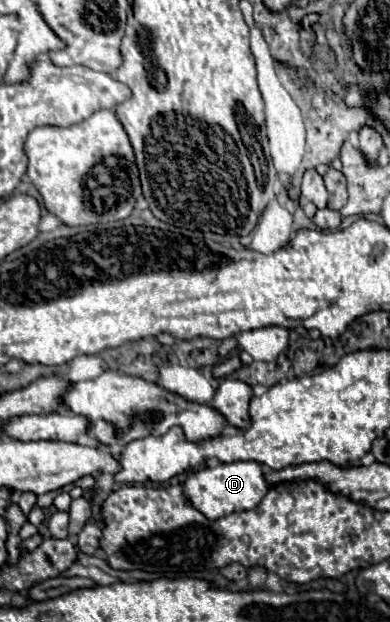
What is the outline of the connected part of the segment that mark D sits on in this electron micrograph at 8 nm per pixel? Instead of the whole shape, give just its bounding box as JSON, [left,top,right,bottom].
[182,461,268,519]

